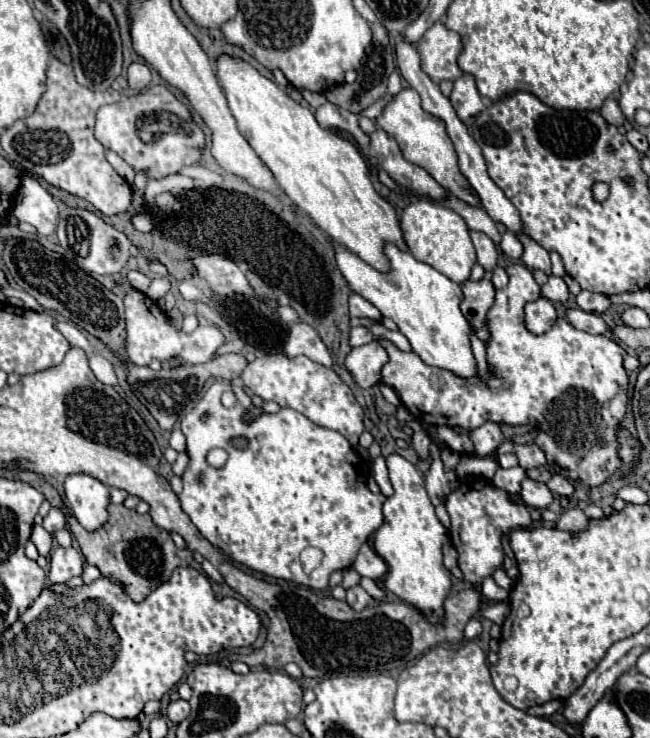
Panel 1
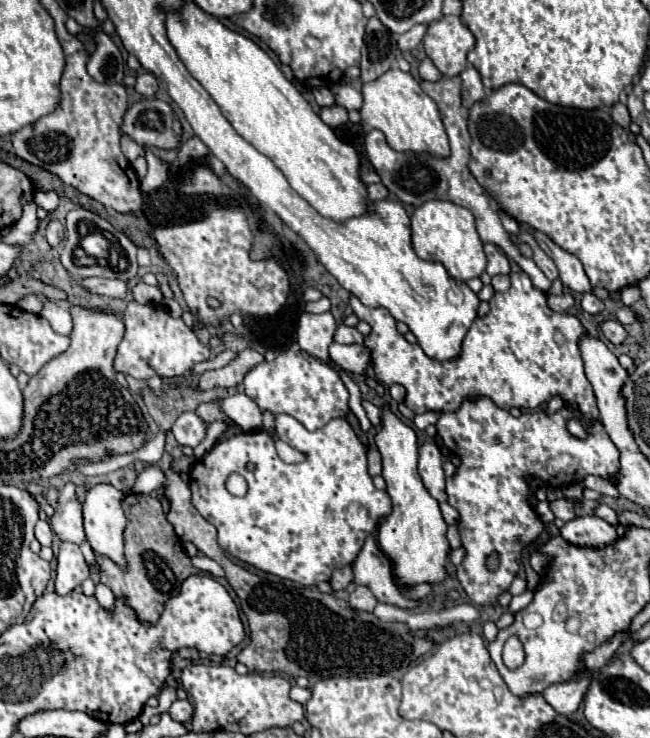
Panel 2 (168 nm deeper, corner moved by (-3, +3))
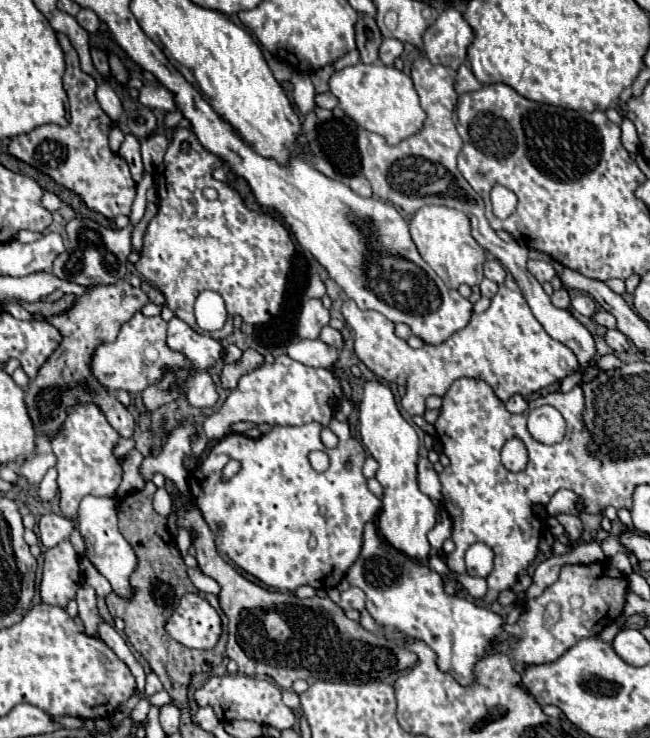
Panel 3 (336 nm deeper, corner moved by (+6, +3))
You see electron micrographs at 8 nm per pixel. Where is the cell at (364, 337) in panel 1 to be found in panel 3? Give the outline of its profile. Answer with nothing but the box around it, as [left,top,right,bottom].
[320,325,344,349]

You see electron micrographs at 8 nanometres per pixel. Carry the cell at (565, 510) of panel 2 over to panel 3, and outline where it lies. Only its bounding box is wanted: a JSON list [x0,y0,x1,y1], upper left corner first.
[556,513,584,541]

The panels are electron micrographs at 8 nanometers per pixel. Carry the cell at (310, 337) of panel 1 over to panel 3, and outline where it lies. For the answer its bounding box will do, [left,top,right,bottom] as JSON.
[298,299,330,339]

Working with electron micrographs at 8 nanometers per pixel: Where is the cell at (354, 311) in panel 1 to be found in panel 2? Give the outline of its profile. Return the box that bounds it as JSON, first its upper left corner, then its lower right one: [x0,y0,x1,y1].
[349,271,599,421]

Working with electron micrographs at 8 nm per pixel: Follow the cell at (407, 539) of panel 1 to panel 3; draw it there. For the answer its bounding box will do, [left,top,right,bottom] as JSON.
[358,381,436,561]

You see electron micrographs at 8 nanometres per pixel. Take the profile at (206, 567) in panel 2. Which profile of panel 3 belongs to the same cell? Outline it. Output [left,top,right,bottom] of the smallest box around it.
[188,569,220,595]

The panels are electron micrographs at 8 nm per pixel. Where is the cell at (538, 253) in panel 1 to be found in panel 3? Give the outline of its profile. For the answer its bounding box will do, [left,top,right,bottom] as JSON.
[528,261,556,283]

